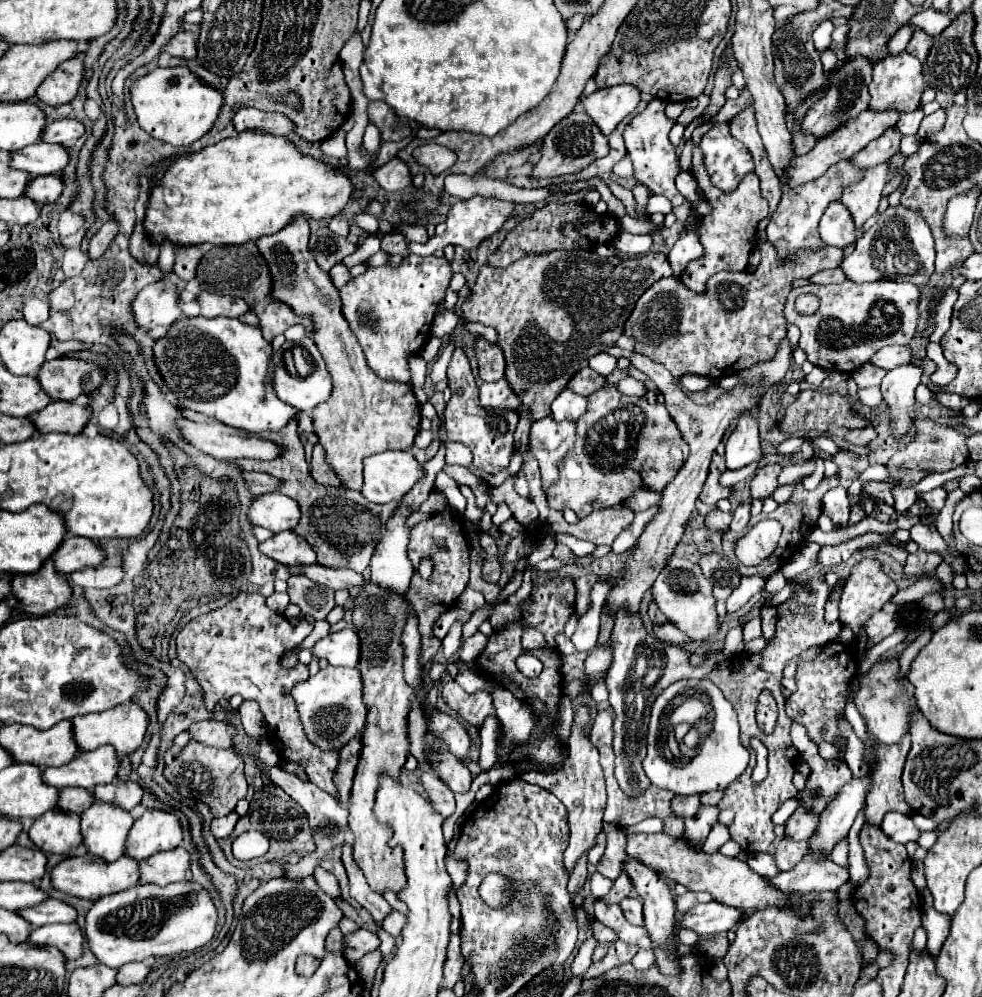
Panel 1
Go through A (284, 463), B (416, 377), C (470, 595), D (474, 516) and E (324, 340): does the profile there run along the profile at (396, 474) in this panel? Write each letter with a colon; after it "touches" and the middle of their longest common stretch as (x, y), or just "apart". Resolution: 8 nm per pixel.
A: touches (374, 502)
B: apart
C: apart
D: apart
E: touches (374, 454)

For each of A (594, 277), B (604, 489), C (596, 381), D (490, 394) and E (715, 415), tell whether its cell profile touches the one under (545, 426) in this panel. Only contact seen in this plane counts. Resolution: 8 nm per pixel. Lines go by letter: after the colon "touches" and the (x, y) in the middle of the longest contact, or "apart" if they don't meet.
A: touches (541, 418)
B: touches (563, 457)
C: apart
D: apart
E: apart

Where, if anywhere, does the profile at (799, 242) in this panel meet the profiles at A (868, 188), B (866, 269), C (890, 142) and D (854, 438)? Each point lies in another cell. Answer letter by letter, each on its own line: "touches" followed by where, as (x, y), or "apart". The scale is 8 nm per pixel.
A: touches (852, 184)
B: apart
C: touches (857, 165)
D: apart

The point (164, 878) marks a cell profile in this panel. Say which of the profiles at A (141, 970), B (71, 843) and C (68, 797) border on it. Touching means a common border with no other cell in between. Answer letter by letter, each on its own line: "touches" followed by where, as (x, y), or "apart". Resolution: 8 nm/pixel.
A: apart
B: apart
C: apart

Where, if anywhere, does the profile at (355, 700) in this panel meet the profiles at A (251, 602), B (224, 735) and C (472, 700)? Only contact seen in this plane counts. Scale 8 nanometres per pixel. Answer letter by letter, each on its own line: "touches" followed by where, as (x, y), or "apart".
A: touches (300, 720)
B: apart
C: apart

